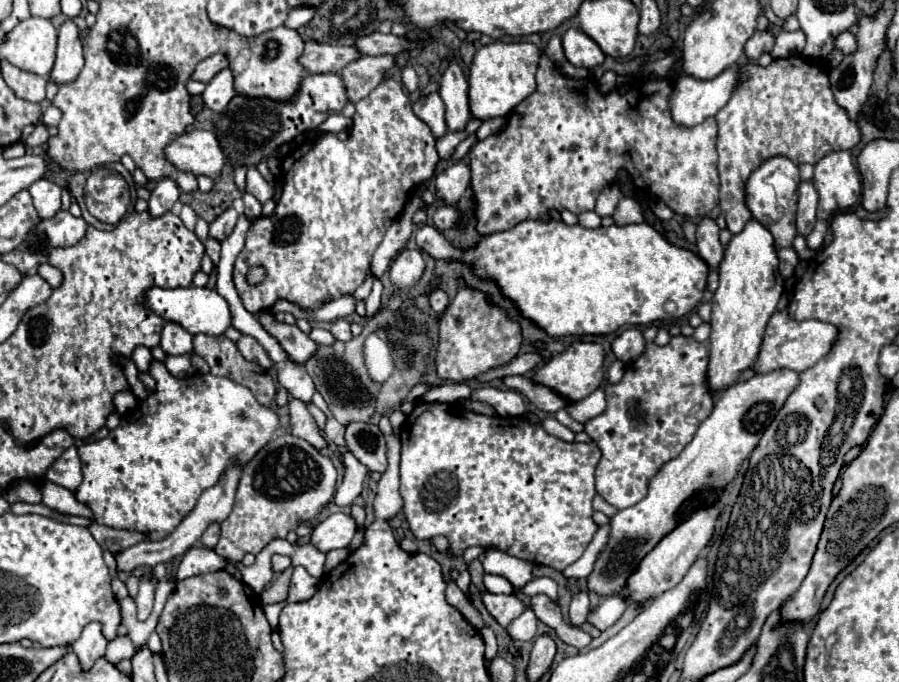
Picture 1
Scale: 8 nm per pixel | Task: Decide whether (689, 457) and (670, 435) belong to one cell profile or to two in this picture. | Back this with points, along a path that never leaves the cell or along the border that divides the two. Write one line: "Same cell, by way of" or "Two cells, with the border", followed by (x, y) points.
Two cells, with the border (647, 492), (648, 480), (656, 474), (664, 462), (676, 458), (684, 450), (686, 444), (692, 441), (698, 426), (713, 412), (715, 403)

